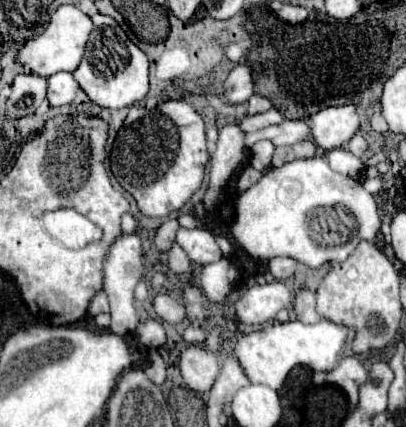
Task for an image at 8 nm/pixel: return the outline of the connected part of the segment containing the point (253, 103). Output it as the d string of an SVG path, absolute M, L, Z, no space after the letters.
M253 94L249 98L249 114L261 114L261 112L267 112L271 110L273 104L265 98L265 96L259 96L259 94Z

